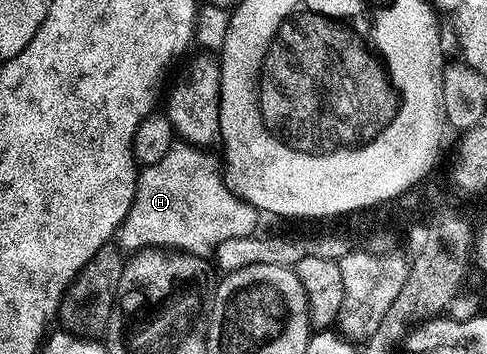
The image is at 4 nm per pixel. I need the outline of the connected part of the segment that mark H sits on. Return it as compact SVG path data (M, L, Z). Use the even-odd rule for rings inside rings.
M177 141L163 159L138 172L132 205L115 231L119 249L134 253L152 247L172 248L206 258L225 241L254 234L260 210L234 193L224 178L220 158L207 153Z

